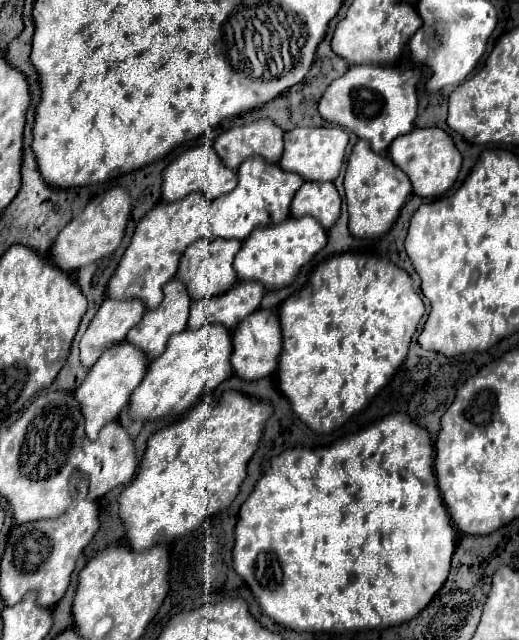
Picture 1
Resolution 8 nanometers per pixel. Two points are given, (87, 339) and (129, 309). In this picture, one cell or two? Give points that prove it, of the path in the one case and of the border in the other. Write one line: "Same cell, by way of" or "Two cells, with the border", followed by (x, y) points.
Same cell, by way of (109, 323)

